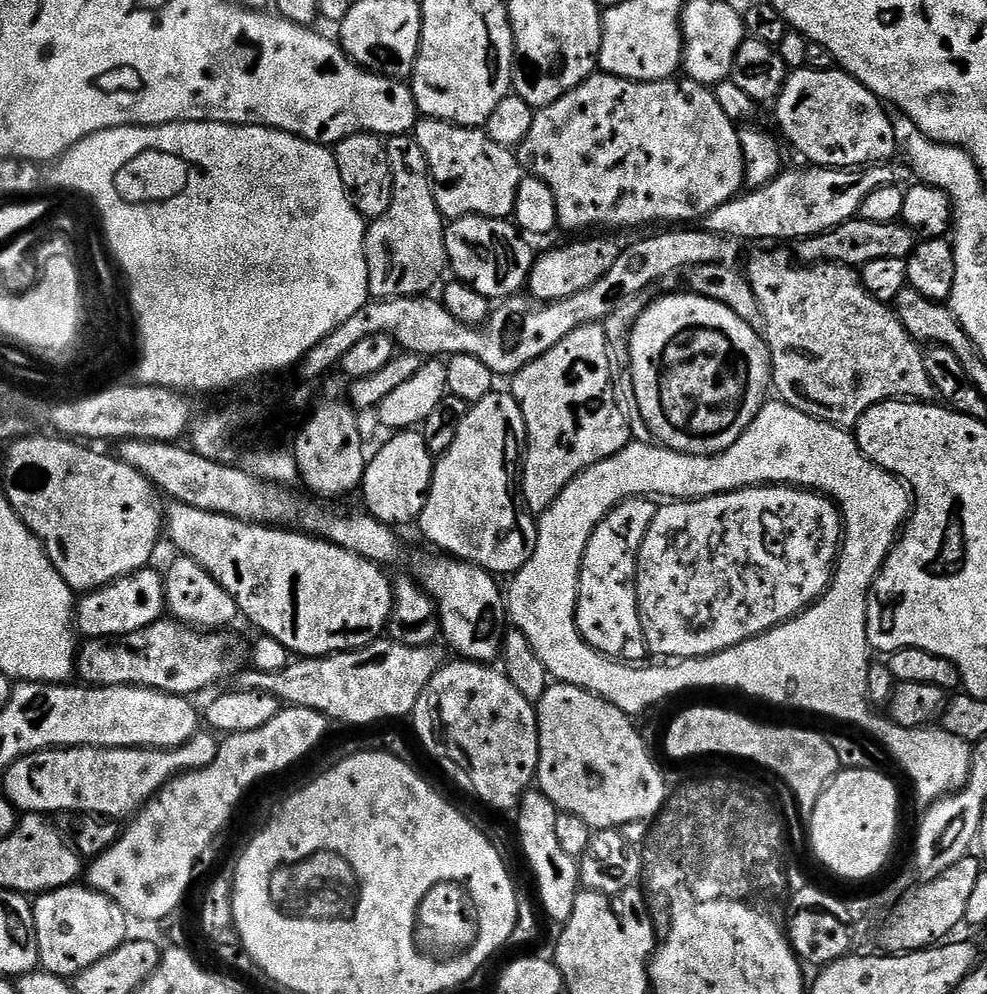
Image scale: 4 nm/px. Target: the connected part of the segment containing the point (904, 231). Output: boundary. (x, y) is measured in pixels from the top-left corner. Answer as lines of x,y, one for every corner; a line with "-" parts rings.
847,220
829,232
810,236
795,245
797,261
810,264
847,264
863,266
866,262
875,262
878,258
902,258
907,260
910,253
916,249
918,237
912,229
903,222
887,224
886,222
870,222
869,220

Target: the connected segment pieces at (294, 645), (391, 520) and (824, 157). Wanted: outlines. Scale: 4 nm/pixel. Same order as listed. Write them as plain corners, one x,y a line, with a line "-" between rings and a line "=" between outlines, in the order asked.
169,503
166,508
166,515
162,520
166,529
166,540
173,544
175,550
181,556
188,556
194,562
198,562
200,568
205,568
214,578
234,598
234,602
240,608
240,615
246,621
249,620
256,628
261,628
263,634
269,640
277,640
283,647
288,648
289,653
300,658
311,658
313,656
333,656
336,652
353,652
356,648
364,648
367,644
377,639
378,634
385,631
386,625
392,615
394,603
394,588
384,577
385,572
381,565
372,564
366,558
362,558
356,552
342,550
338,546
328,543
323,538
317,538
311,534
301,534
296,530
285,530
280,526
269,526
266,524
247,524
245,520
235,520
222,514
214,514
206,510
198,510
194,506
185,504
=
400,430
392,436
376,453
371,453
364,471
364,504
367,515
381,520
383,524
415,525
426,506
428,491
432,485
434,455
427,448
424,433
420,430
=
800,66
800,69
789,71
788,74
788,80
784,83
784,88
782,91
780,91
779,96
776,97
774,101
774,107
776,107
776,124
778,127
780,127
780,132
782,135
785,136
786,139
789,140
790,143
793,144
794,147
797,148
798,151
801,152
802,155
805,156
806,159
808,159
807,163
812,166
819,166
821,168
867,168
870,164
886,164
889,163
893,159
892,155
895,154
895,152
898,152
898,144
896,148
896,128
894,125
892,125
892,120
890,117
888,117
889,109
885,107
885,105
881,102
880,99
877,98
877,96
872,93
871,90
869,90
866,86
862,86
862,82
858,82
853,78
851,74
849,74
846,71
841,70
839,67
833,66
831,68
827,68
826,70
814,70
813,68
809,68
807,66

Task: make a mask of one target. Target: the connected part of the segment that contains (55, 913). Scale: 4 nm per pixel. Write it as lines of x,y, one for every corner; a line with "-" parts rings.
80,882
37,895
32,905
32,913
34,914
34,930
38,938
39,967
52,976
75,978
86,966
93,965
118,946
122,946
130,936
128,932
130,917
122,910
122,906
118,906
106,894
97,892
95,888

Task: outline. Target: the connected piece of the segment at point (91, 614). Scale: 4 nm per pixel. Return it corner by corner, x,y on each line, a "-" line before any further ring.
153,570
133,572
93,592
81,595
74,608
74,628
84,638
107,638
125,636
148,628
161,619
166,612
164,598
165,577

